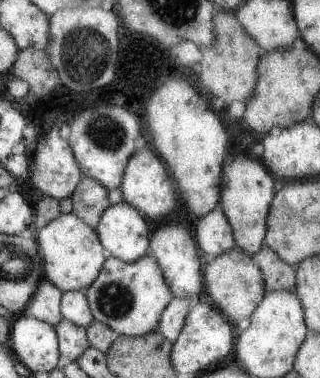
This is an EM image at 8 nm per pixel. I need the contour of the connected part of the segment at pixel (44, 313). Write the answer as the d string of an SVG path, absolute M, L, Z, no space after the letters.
M43 279L38 283L36 293L24 309L24 315L36 318L50 325L56 326L60 323L61 316L61 297L63 291L60 291L54 283Z

